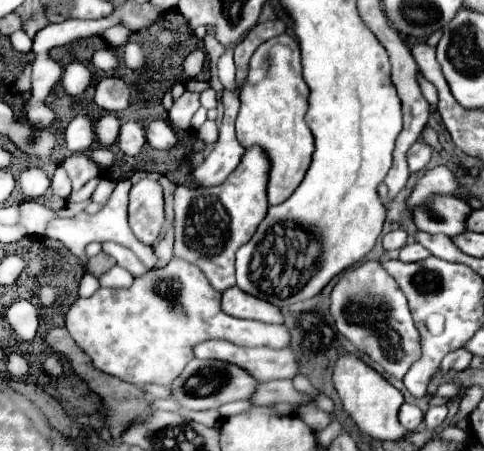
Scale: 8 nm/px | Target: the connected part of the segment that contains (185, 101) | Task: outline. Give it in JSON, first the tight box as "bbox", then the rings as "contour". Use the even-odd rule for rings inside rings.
{"bbox":[168,91,200,131],"contour":[[[186,91],[178,101],[174,101],[172,109],[168,111],[170,125],[174,129],[180,129],[180,131],[190,129],[190,119],[196,113],[198,107],[200,107],[200,95],[192,93],[192,91]]]}

